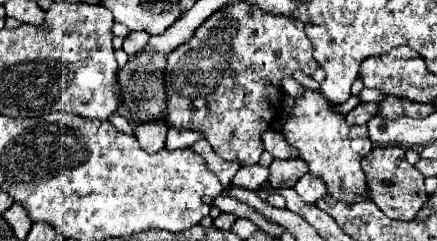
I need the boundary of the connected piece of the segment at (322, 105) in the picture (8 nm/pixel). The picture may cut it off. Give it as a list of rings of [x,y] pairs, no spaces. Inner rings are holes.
[[[305,91],[303,97],[295,99],[295,105],[285,123],[285,137],[291,145],[301,151],[301,159],[309,165],[309,173],[323,179],[327,185],[327,195],[345,201],[349,205],[367,201],[369,187],[367,177],[361,169],[361,159],[373,149],[365,125],[347,125],[343,115],[331,111],[329,103],[317,91]]]

